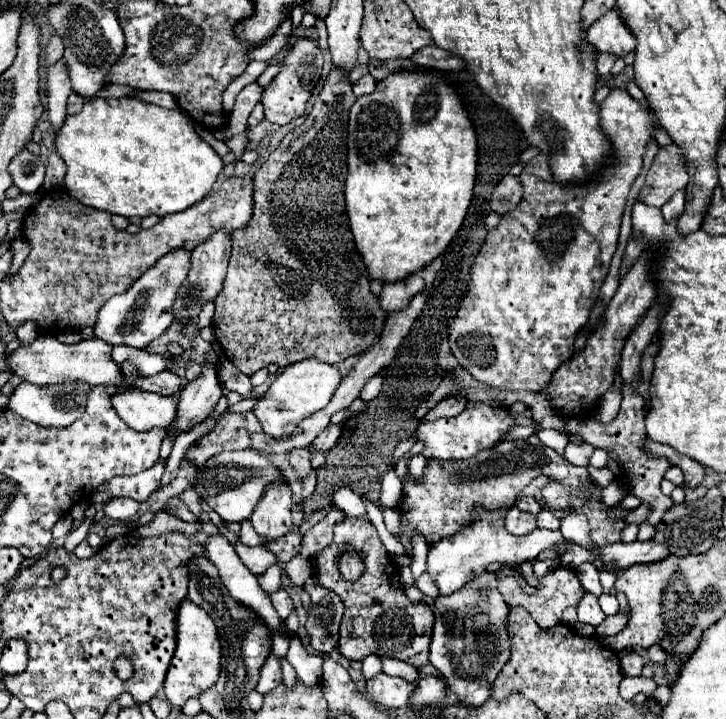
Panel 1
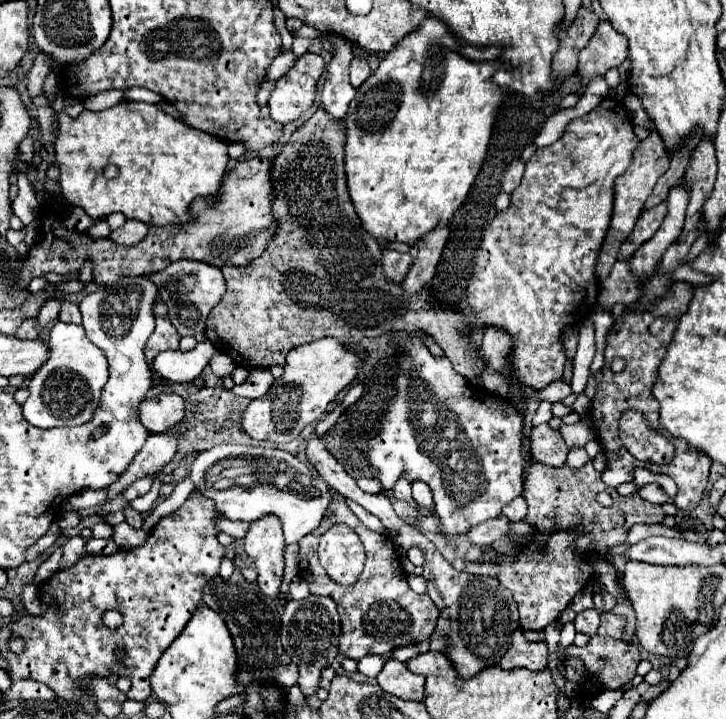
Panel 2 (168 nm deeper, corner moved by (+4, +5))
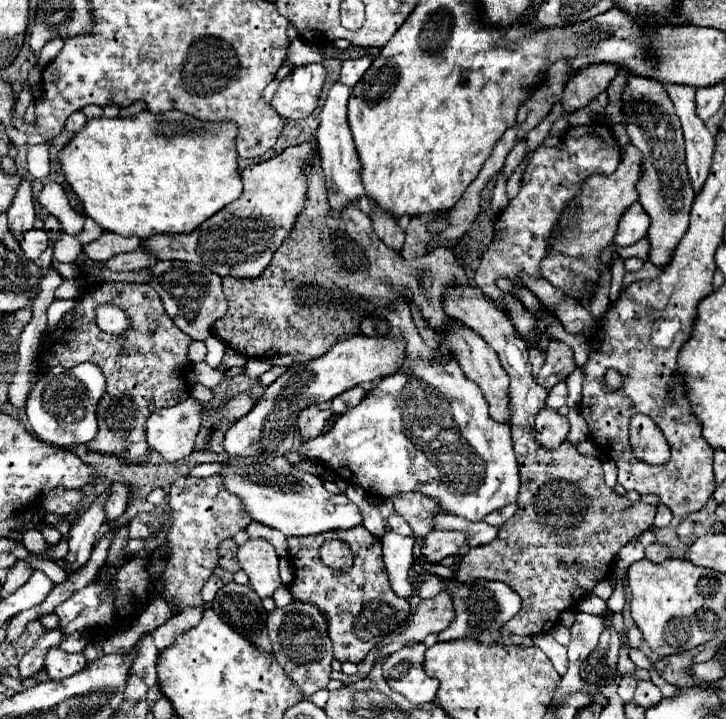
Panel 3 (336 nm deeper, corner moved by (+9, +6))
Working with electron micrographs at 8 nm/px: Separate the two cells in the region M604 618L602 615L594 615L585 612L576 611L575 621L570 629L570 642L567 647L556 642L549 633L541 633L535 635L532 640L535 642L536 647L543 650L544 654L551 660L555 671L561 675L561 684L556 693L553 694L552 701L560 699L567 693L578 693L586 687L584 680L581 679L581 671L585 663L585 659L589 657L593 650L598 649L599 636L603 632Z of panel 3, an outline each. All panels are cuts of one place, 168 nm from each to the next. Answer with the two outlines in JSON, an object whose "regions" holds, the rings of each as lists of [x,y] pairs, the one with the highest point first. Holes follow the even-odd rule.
{"regions":[[[[576,611],[575,621],[570,629],[570,642],[568,649],[568,670],[561,678],[561,684],[552,701],[560,699],[567,693],[578,693],[586,687],[581,679],[581,671],[585,659],[593,650],[598,649],[599,636],[603,632],[604,618],[602,615],[594,615]]],[[[541,633],[532,638],[536,647],[543,650],[544,654],[551,660],[555,671],[559,675],[564,676],[568,670],[568,649],[556,642],[549,633]]]]}

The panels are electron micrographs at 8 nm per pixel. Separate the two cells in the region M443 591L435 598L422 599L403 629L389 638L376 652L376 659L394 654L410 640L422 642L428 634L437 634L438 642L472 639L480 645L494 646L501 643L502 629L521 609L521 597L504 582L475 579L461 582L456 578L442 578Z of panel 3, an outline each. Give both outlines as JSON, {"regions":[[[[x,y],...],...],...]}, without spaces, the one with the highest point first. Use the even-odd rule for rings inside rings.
{"regions":[[[[442,578],[444,593],[450,594],[454,608],[453,621],[437,634],[438,642],[472,639],[480,645],[494,646],[501,643],[502,629],[521,609],[521,597],[504,582],[475,579],[461,582],[456,578]]],[[[441,591],[435,598],[422,599],[415,613],[403,625],[403,629],[389,638],[376,652],[376,659],[394,654],[410,640],[422,642],[428,634],[438,634],[453,621],[454,608],[450,594]]]]}

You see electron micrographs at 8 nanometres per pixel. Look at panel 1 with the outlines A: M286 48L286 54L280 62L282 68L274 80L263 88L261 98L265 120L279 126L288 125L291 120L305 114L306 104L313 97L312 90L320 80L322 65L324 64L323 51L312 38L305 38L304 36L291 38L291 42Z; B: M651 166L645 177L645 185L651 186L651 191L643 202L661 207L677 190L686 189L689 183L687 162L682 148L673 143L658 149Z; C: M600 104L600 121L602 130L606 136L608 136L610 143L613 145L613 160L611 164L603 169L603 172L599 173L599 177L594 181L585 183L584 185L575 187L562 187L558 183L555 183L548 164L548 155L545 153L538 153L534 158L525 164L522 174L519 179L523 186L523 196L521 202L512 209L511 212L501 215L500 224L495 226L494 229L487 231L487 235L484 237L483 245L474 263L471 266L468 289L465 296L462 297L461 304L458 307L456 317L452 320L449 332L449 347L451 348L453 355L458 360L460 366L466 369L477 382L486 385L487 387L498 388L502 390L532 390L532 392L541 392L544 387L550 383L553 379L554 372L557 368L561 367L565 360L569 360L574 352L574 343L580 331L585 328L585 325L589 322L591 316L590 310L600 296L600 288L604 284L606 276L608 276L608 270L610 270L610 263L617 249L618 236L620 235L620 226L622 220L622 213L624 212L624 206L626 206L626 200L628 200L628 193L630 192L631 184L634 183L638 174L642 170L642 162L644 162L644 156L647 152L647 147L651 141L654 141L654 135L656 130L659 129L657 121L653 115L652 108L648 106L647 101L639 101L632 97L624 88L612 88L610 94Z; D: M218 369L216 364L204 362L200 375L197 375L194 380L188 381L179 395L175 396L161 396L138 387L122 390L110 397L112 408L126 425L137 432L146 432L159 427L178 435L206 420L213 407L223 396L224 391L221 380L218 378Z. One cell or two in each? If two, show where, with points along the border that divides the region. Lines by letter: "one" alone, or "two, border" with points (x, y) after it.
A: one
B: one
C: one
D: two, border (179, 395), (175, 417), (168, 427), (169, 429)

